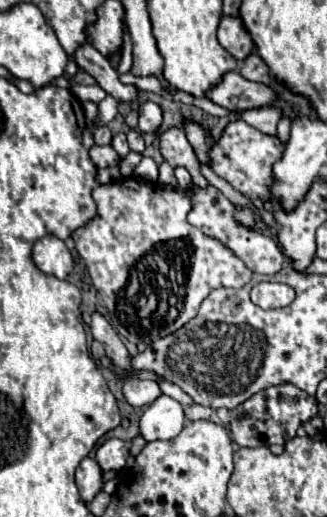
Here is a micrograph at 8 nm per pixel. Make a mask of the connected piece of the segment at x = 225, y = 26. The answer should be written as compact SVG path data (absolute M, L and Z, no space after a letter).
M222 17L218 27L218 41L238 61L246 59L254 51L254 43L238 17Z

